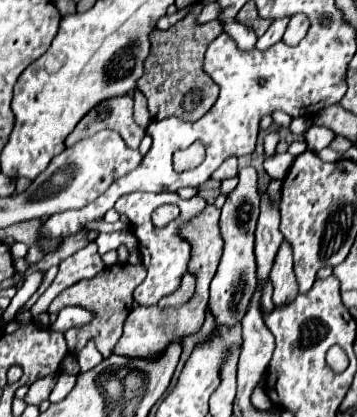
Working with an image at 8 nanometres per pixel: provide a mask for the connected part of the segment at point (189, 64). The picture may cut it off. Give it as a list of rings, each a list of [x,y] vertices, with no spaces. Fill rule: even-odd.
[[[191,17],[183,19],[183,23],[171,27],[169,31],[155,29],[153,35],[153,49],[143,63],[143,79],[137,79],[137,89],[149,99],[149,113],[153,121],[161,121],[165,117],[179,117],[183,121],[197,121],[201,119],[215,103],[219,95],[219,87],[211,83],[203,75],[203,55],[209,43],[223,33],[219,21],[211,21],[207,25],[195,25]],[[159,55],[165,57],[159,61]]]

